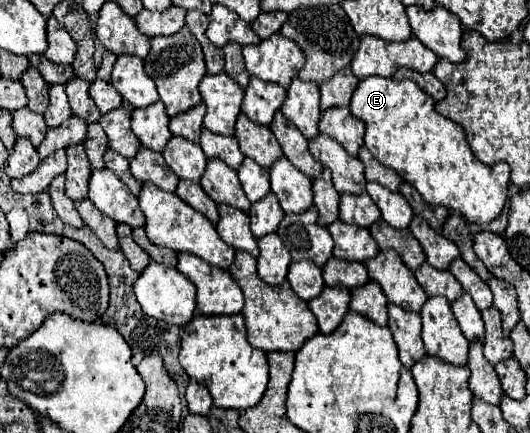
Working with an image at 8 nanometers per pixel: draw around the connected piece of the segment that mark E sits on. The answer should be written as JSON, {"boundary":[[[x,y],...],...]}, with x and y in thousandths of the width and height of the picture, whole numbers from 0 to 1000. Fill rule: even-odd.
{"boundary":[[[694,176],[679,185],[675,203],[668,208],[660,259],[687,277],[691,309],[687,337],[713,365],[717,379],[747,393],[770,425],[777,425],[792,453],[815,476],[842,476],[845,485],[868,485],[875,499],[894,517],[921,517],[928,513],[951,480],[958,453],[958,420],[962,420],[962,383],[955,374],[940,374],[932,383],[917,383],[898,370],[887,351],[887,337],[875,319],[872,291],[853,282],[849,273],[830,268],[819,254],[819,231],[785,199],[777,185],[740,185],[717,176]]]}

